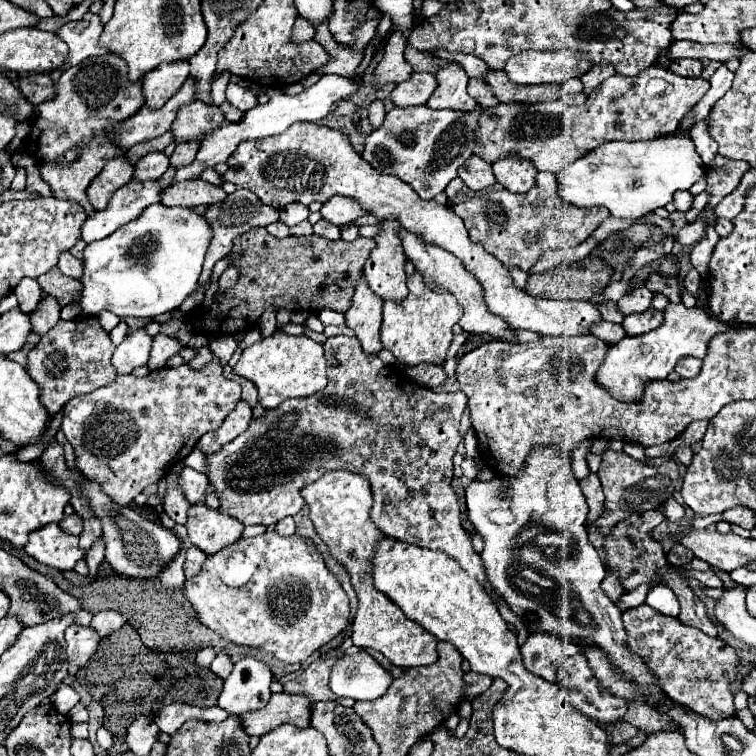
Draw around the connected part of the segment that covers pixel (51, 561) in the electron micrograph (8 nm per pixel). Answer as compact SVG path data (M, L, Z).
M58 524L32 532L24 550L38 562L58 570L72 570L78 560L86 558L86 552L78 546L78 536L66 534Z

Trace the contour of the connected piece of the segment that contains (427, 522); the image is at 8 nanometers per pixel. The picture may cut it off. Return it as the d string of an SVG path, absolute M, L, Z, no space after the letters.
M328 338L324 342L324 356L328 358L328 386L324 390L308 398L284 400L276 410L268 410L262 418L252 418L248 430L220 452L206 456L210 466L206 476L220 498L218 510L242 524L270 526L304 508L306 502L300 496L304 486L318 480L324 472L350 470L362 474L370 482L374 496L370 518L378 530L408 544L442 550L458 560L482 586L490 586L480 554L474 552L472 540L460 524L460 506L452 490L452 456L462 442L458 424L468 402L466 394L438 394L418 384L414 388L406 376L398 376L396 368L382 364L376 354L366 354L356 338Z

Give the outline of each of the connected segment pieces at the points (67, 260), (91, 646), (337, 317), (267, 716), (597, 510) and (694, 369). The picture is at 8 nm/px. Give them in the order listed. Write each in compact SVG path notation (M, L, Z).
M64 252L64 254L60 256L58 268L62 270L62 274L66 274L66 276L70 276L70 278L80 278L80 276L82 276L82 270L84 270L82 260L74 258L70 252Z
M74 624L66 630L66 644L68 644L68 662L74 666L84 666L98 650L100 640L94 630Z
M322 310L320 312L320 320L326 324L326 326L344 326L346 322L346 318L344 318L344 314L340 314L340 312L334 312L334 310Z
M272 694L270 702L256 712L238 716L248 736L264 736L280 724L294 724L298 728L310 726L310 702L304 694Z
M590 474L588 478L580 480L580 488L586 496L586 502L590 506L590 512L588 512L588 520L586 524L594 522L596 518L602 516L602 486L600 486L600 480L596 474Z
M682 358L682 360L678 360L678 366L674 370L678 372L680 378L694 378L694 376L700 374L700 368L702 368L702 360Z

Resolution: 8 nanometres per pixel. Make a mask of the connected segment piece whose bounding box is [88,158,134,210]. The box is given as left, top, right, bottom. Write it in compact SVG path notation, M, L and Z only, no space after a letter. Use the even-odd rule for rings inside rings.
M110 158L110 162L106 162L102 172L88 186L88 202L96 210L104 210L114 190L130 182L132 174L134 174L134 168L126 158Z

